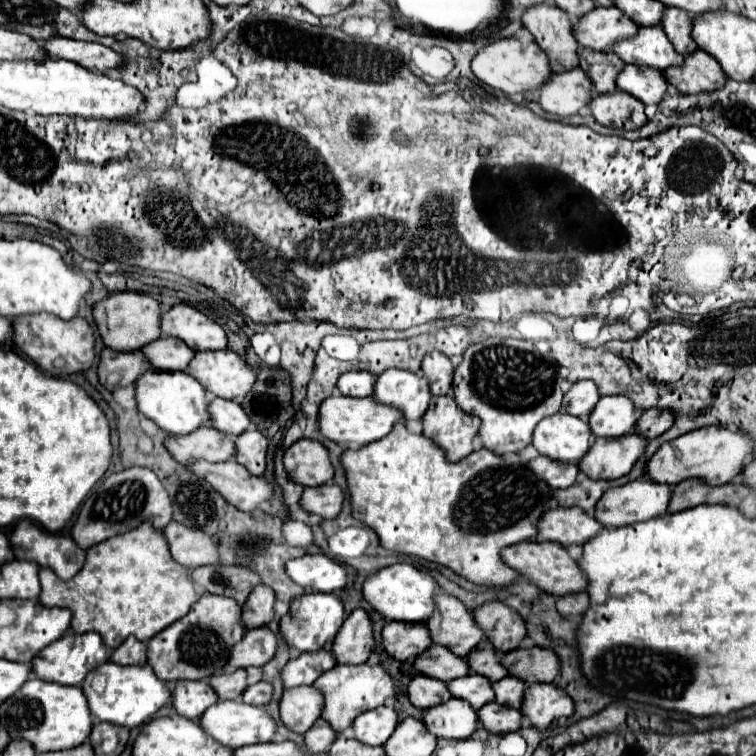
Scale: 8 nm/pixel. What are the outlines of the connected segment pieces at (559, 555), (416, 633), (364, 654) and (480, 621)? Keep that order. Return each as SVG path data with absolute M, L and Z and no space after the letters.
M520 542L504 548L502 552L504 552L502 558L510 568L518 570L524 578L530 578L544 592L550 592L554 596L566 596L566 594L584 592L588 588L584 572L576 564L576 560L568 554L568 550L558 542Z
M388 622L382 630L382 638L386 652L394 660L414 660L434 644L426 624Z
M356 608L334 638L332 652L338 664L362 664L376 648L370 614L364 608Z
M484 602L474 610L474 620L502 654L516 650L526 638L526 626L520 614L502 602Z

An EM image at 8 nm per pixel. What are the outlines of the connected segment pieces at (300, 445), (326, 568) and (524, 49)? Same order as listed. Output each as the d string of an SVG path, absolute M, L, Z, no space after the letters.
M310 438L294 442L284 452L284 466L294 482L304 486L320 486L334 478L334 466L330 462L328 448Z
M306 554L302 558L294 558L294 560L288 560L286 562L286 572L288 576L300 584L302 588L306 588L308 592L312 592L314 588L318 592L334 592L334 590L340 590L346 586L348 582L348 572L344 568L344 564L328 558L326 554Z
M500 38L496 42L486 44L472 60L472 72L478 80L482 80L484 84L502 90L504 94L516 94L516 92L526 92L526 90L536 90L538 86L542 86L550 72L548 66L548 56L544 54L544 50L540 50L540 46L536 42L530 44L522 44L516 38Z

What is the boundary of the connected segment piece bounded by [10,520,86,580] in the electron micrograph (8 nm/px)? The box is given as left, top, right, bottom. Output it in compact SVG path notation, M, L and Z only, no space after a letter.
M28 520L16 524L10 544L18 560L34 560L40 566L52 568L62 580L76 576L86 562L86 552L80 550L70 536L50 534Z

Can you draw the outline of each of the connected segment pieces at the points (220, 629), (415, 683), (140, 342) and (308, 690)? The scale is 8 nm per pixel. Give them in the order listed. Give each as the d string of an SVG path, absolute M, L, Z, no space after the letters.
M204 594L192 606L192 610L156 634L148 642L148 664L154 668L156 676L164 682L178 680L208 680L214 674L220 674L228 660L232 646L244 638L246 628L242 624L242 608L234 598L210 596Z
M418 674L410 680L408 684L408 696L410 696L410 702L416 706L416 708L432 708L436 704L442 704L446 700L452 698L452 694L448 692L446 684L442 680L436 680L436 678L428 678L424 674Z
M140 292L110 294L106 300L96 304L96 308L94 308L94 318L96 318L96 324L98 324L104 344L118 352L142 350L146 344L158 340L162 336L160 316L162 316L160 302L154 300L152 296L140 294Z
M314 686L288 688L280 702L280 718L290 730L304 734L322 716L322 702L324 696Z

